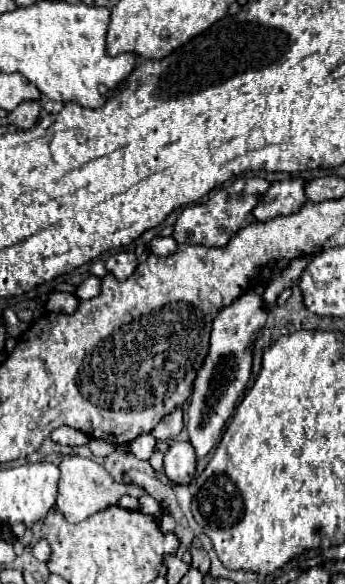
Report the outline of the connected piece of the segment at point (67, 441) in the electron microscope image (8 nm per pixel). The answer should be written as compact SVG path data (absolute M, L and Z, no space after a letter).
M66 425L58 427L50 437L52 437L52 441L56 441L60 445L70 445L70 447L74 447L74 445L88 445L88 437L82 431L66 427Z

